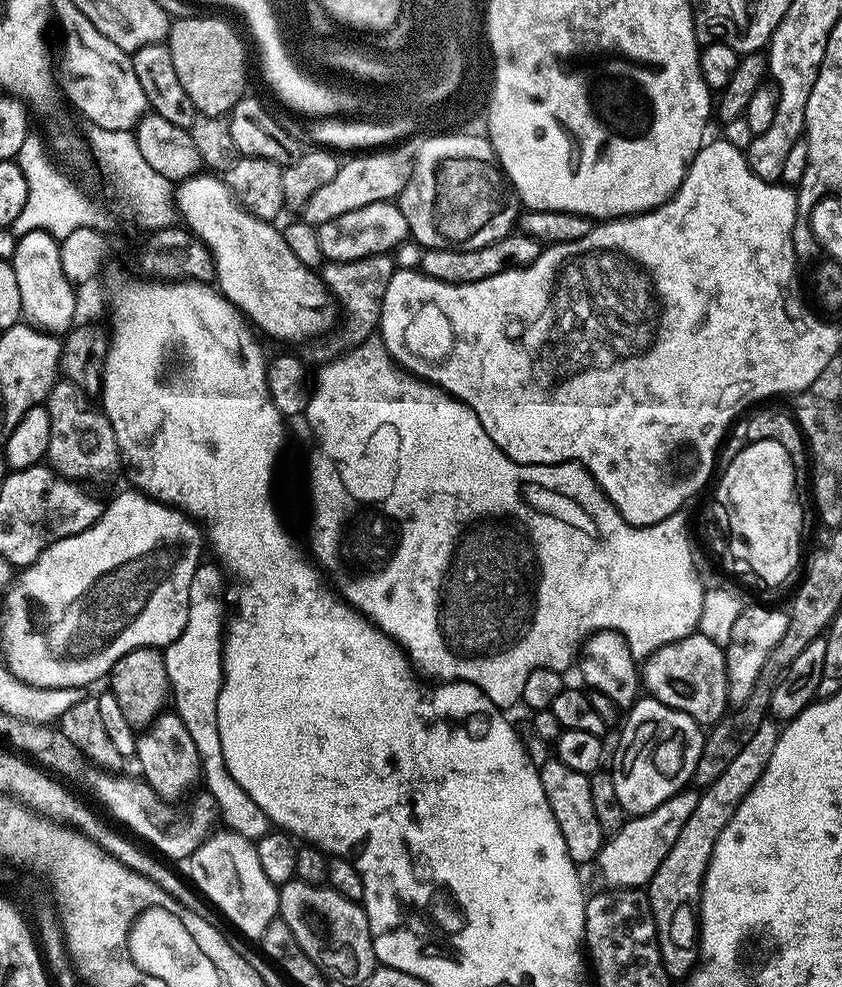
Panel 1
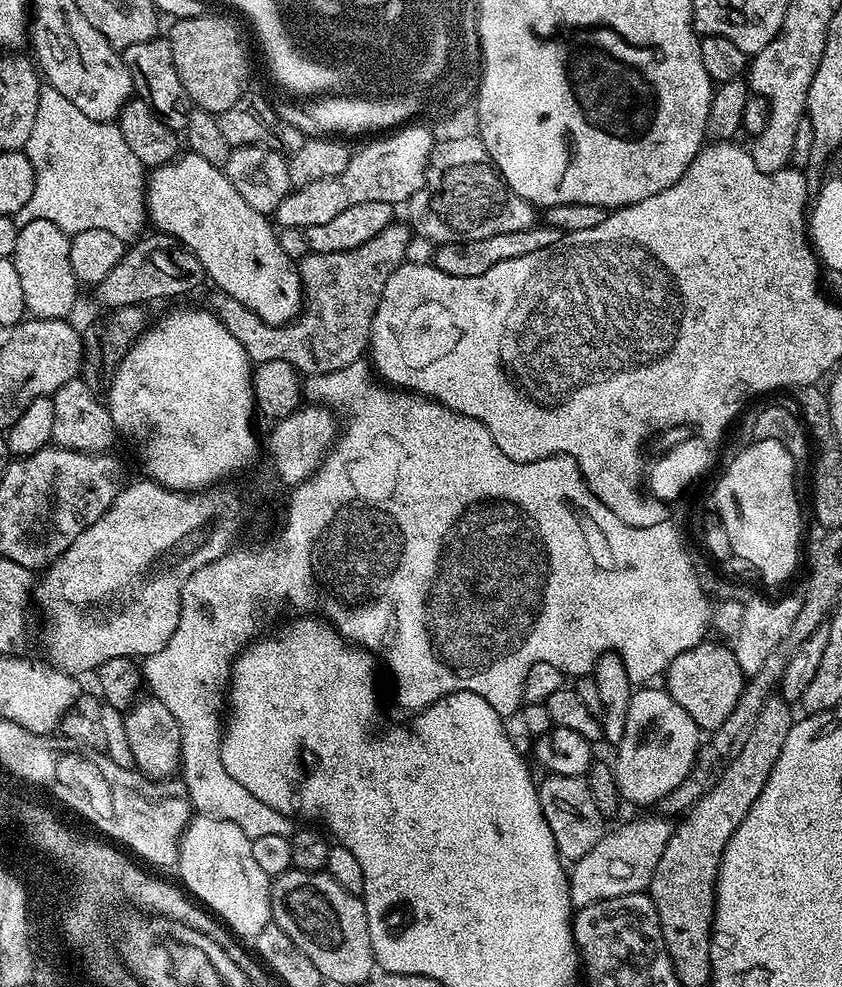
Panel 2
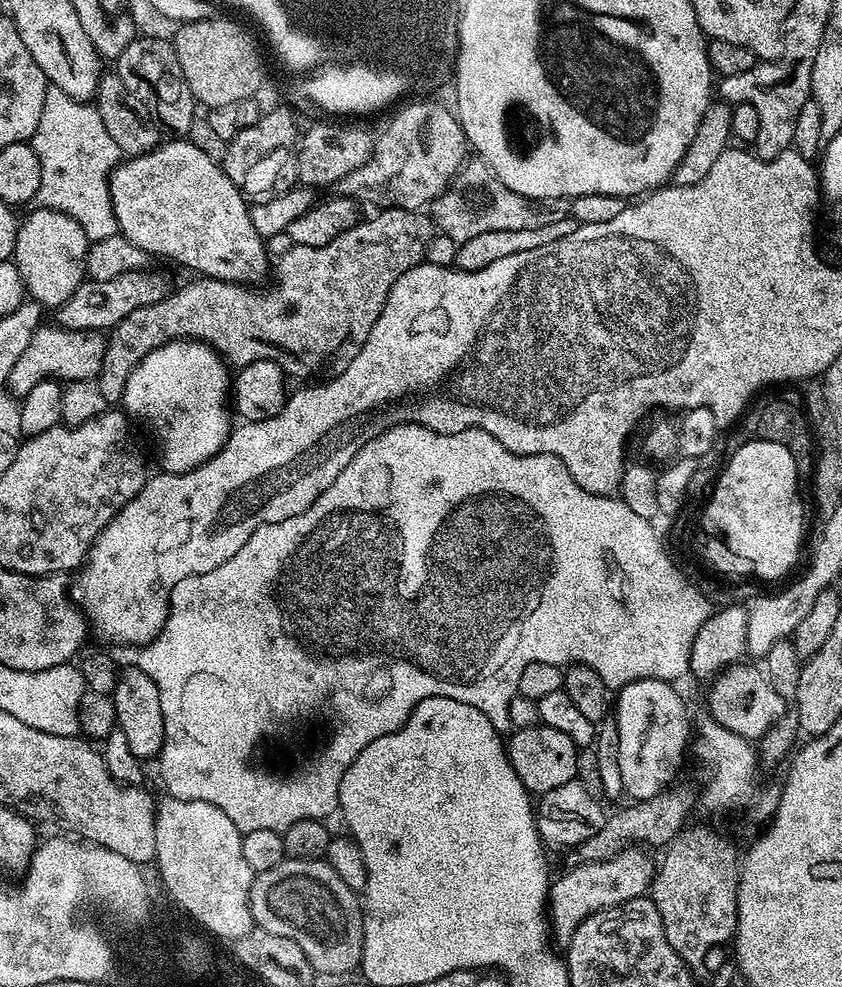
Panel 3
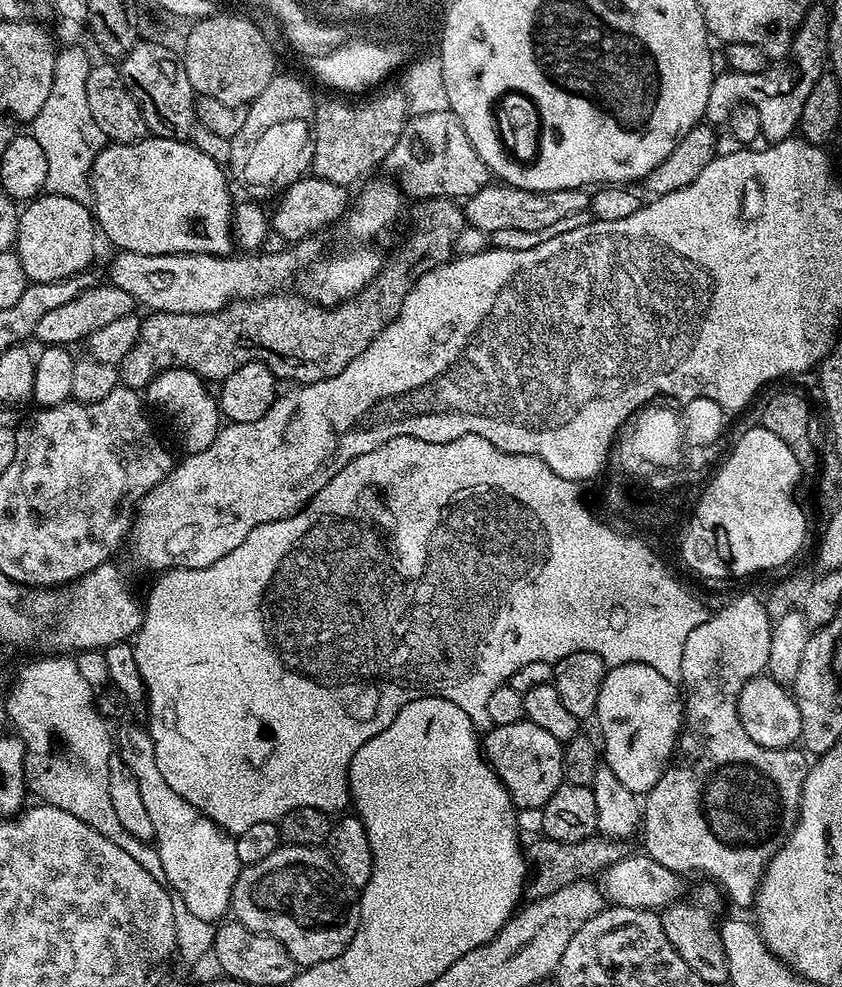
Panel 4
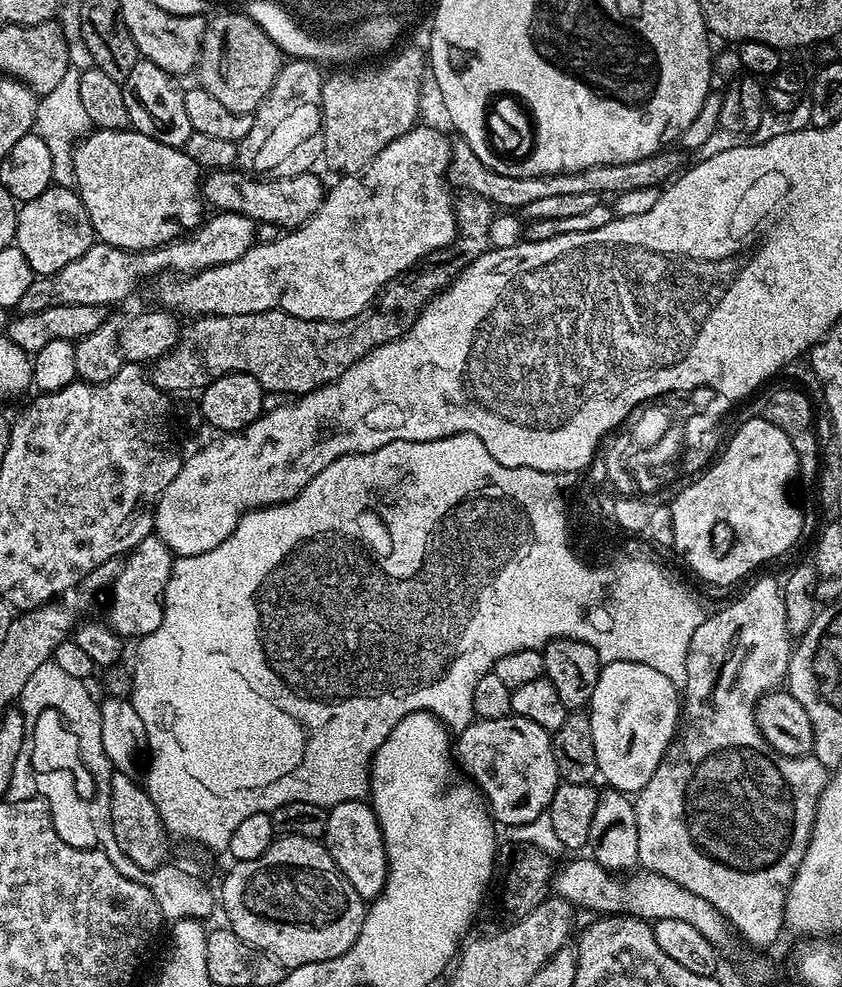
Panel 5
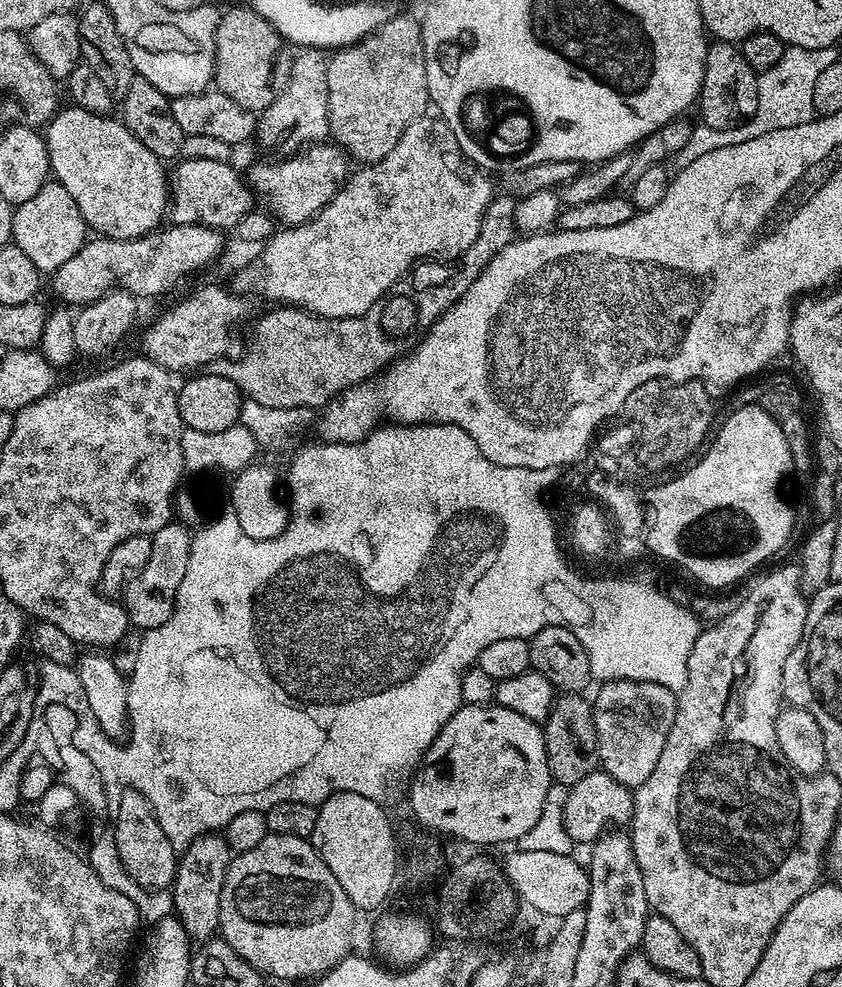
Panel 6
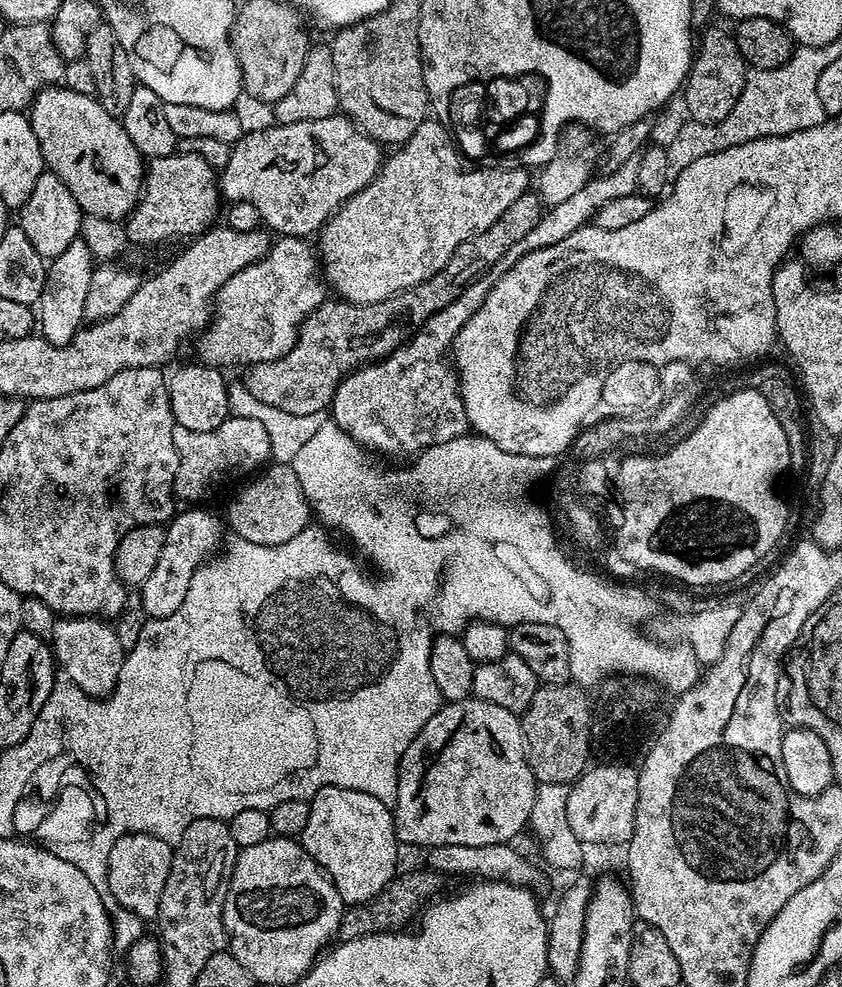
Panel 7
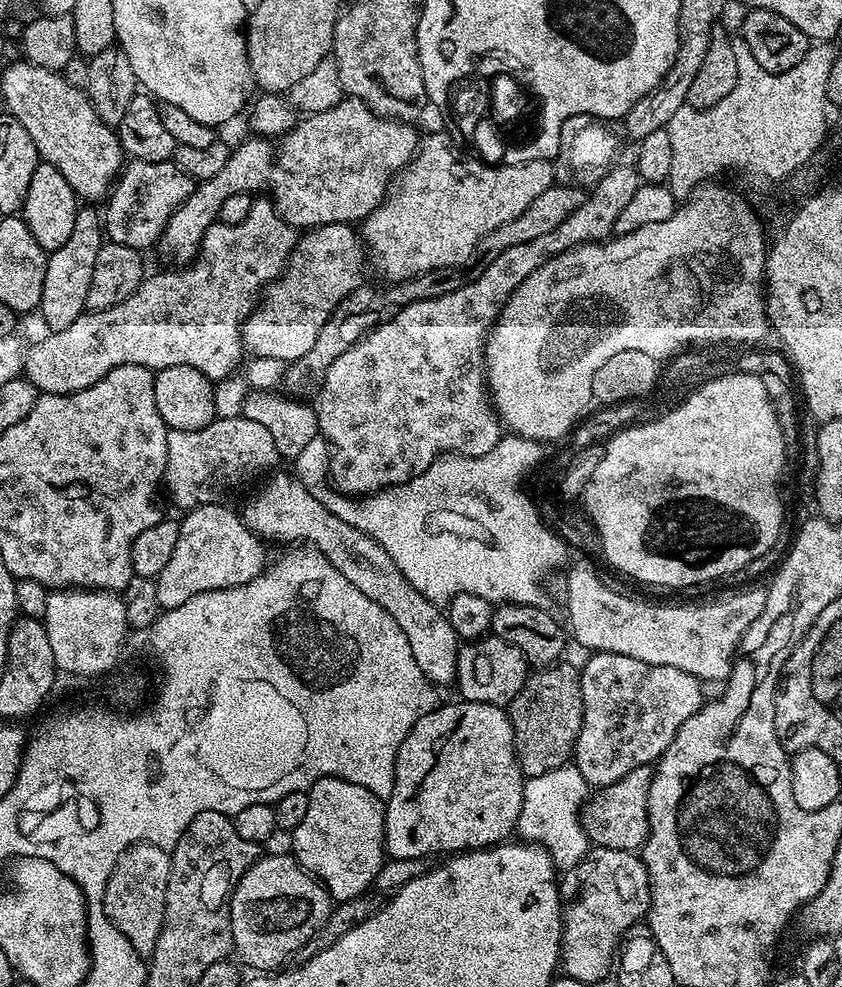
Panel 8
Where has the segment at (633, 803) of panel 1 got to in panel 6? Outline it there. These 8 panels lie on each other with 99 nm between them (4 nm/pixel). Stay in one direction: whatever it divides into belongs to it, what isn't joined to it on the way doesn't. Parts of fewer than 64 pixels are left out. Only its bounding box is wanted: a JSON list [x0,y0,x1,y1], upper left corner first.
[592,680,677,790]

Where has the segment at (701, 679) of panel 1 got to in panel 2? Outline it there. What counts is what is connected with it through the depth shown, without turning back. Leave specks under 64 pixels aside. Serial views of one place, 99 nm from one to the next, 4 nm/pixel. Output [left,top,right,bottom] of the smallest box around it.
[666,643,746,730]

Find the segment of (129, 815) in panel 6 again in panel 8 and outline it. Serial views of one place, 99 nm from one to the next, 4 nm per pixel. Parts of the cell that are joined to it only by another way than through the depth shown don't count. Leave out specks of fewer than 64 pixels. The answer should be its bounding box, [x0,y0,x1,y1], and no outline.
[104,844,171,957]

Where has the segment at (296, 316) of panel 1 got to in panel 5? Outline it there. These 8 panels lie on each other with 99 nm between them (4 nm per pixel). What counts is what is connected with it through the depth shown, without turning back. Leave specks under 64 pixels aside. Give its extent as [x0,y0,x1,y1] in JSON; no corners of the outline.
[72,127,206,252]

